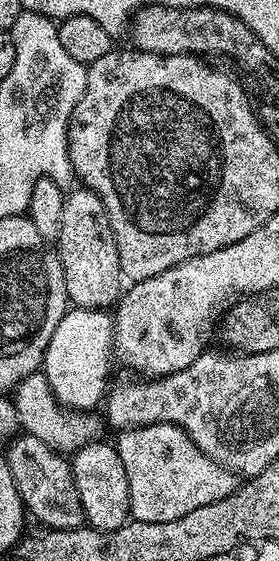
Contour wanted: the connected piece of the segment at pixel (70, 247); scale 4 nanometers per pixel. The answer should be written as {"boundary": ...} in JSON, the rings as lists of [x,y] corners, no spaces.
{"boundary":[[[78,186],[63,202],[62,220],[56,237],[56,255],[62,261],[67,301],[75,308],[109,309],[117,305],[124,291],[118,243],[110,225],[110,215],[97,192]]]}

